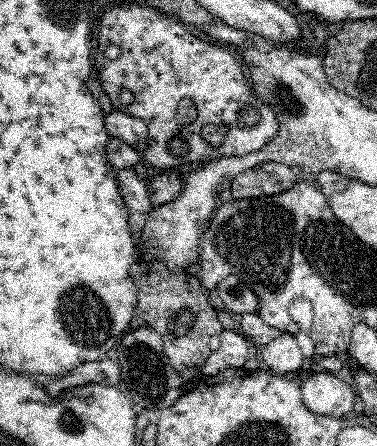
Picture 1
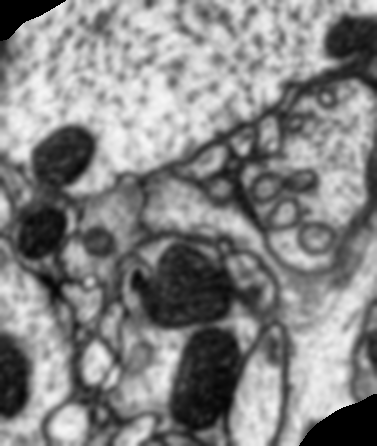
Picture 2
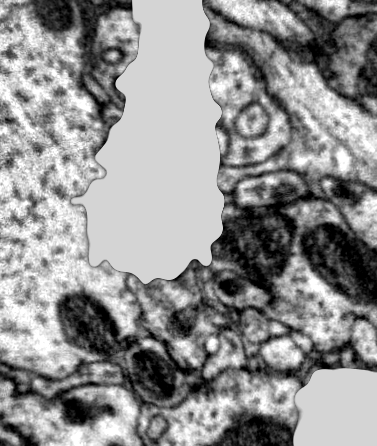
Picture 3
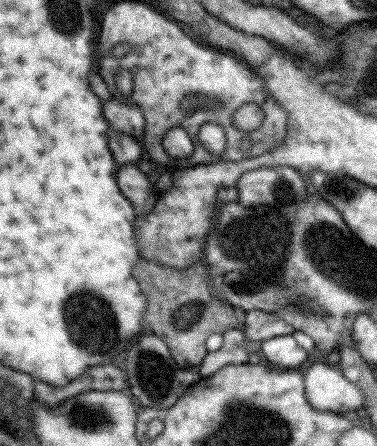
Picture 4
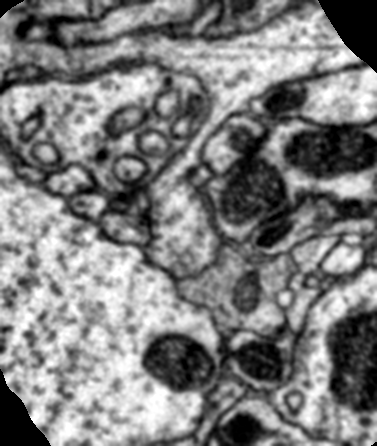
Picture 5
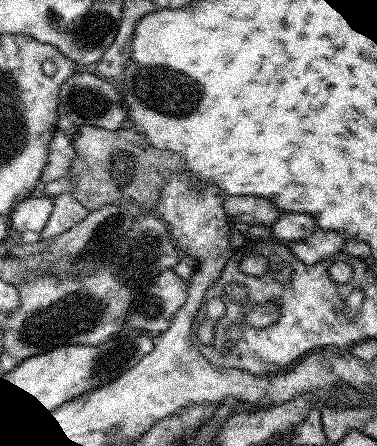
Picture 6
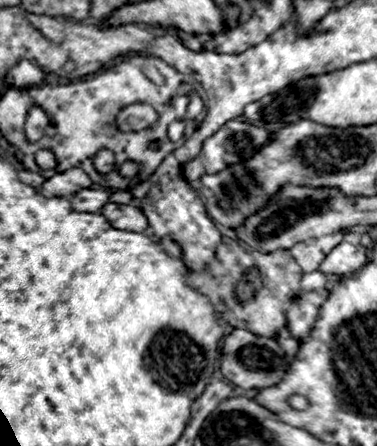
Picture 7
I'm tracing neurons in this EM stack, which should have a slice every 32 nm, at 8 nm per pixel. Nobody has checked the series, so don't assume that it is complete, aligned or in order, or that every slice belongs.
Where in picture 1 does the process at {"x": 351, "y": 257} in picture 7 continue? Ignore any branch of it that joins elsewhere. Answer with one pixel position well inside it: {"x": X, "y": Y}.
{"x": 283, "y": 356}

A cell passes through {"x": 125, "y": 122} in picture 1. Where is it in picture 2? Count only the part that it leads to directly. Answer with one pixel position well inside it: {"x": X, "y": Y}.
{"x": 268, "y": 129}

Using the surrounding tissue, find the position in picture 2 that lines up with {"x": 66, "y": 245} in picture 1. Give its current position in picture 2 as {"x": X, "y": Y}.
{"x": 124, "y": 108}

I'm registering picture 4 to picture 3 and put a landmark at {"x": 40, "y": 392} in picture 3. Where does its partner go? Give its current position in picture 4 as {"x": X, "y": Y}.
{"x": 45, "y": 397}

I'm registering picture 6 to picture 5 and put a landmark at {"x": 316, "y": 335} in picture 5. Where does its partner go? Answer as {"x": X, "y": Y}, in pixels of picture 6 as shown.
{"x": 36, "y": 133}

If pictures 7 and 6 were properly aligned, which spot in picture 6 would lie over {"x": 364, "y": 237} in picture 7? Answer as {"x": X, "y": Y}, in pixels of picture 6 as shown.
{"x": 21, "y": 241}

